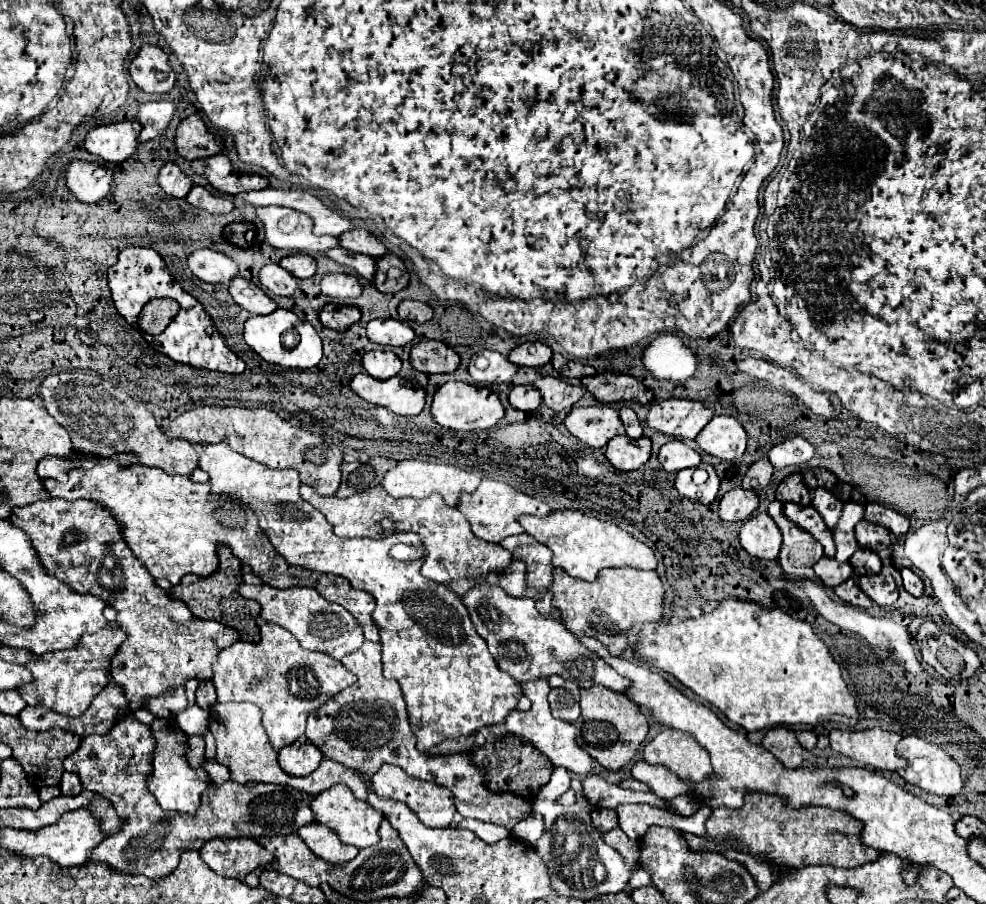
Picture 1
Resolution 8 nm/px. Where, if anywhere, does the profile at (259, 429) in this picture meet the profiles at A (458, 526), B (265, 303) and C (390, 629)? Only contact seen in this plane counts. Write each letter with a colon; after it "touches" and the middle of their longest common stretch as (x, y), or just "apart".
A: touches (316, 490)
B: apart
C: touches (255, 460)

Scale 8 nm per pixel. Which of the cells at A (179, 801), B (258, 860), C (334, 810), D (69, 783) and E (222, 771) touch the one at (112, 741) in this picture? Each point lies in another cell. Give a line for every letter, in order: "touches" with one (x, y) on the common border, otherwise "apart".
A: touches (151, 792)
B: touches (227, 838)
C: touches (312, 810)
D: touches (77, 776)
E: touches (221, 783)

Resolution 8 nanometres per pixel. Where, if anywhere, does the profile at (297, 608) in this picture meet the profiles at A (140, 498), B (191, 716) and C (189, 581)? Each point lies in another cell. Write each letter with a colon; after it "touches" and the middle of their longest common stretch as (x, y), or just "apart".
A: touches (327, 600)
B: apart
C: touches (249, 598)

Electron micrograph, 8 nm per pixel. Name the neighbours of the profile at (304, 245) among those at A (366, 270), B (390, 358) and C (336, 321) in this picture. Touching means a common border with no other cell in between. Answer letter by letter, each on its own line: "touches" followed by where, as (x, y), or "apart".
A: touches (331, 248)
B: apart
C: apart

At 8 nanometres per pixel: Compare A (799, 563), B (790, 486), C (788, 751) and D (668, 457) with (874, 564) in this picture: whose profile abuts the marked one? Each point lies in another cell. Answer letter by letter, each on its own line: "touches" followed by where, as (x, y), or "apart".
A: apart
B: apart
C: apart
D: apart

